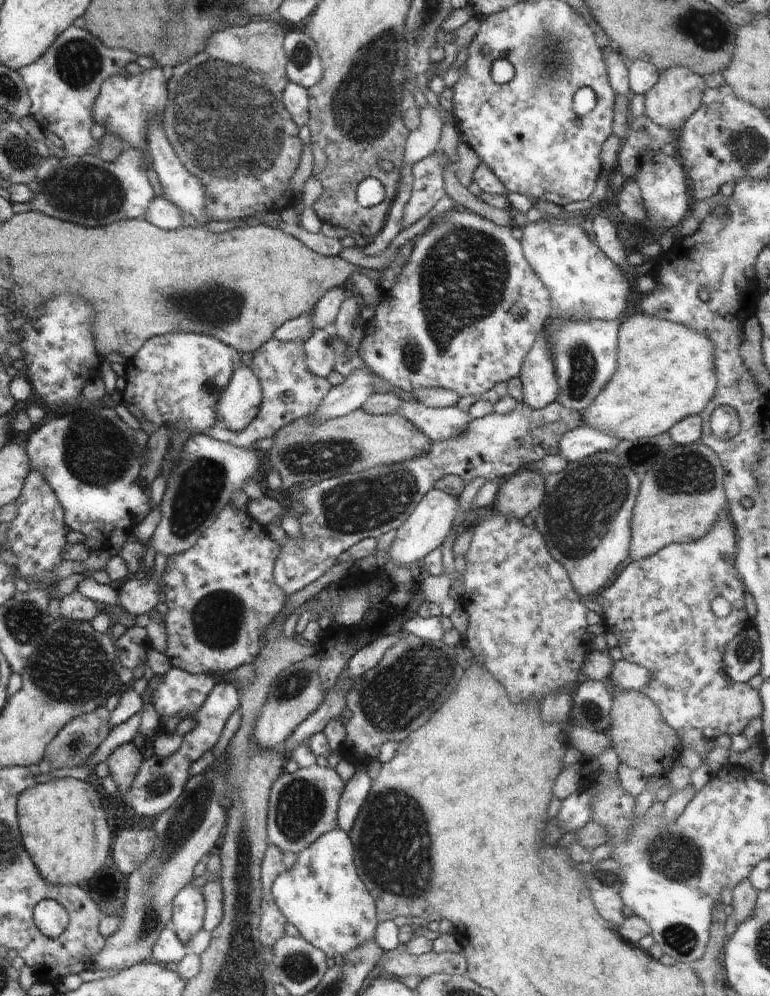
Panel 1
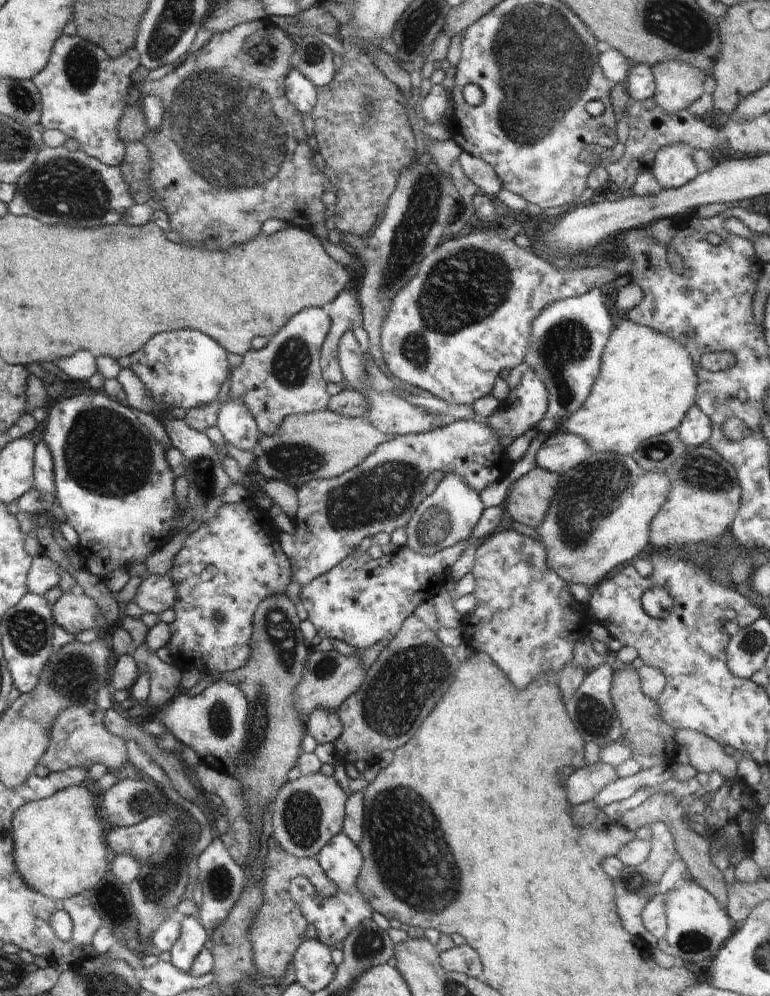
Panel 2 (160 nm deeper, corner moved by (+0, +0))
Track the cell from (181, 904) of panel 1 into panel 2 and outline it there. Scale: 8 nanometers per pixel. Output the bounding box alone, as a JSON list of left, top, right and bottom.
[170,914,210,974]

